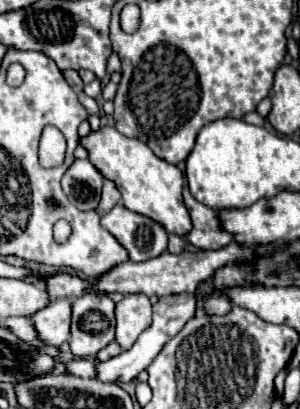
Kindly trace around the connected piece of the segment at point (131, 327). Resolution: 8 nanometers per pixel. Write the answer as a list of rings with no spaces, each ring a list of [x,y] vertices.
[[[128,294],[116,304],[116,342],[128,350],[152,324],[152,304],[146,294]]]

